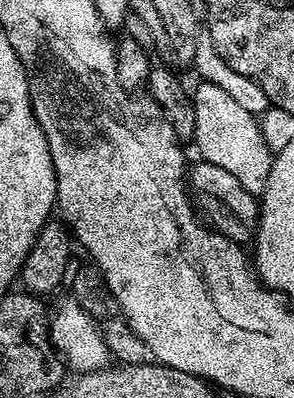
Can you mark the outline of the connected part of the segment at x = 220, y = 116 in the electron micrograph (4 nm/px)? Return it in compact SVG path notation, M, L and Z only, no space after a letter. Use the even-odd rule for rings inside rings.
M205 80L198 82L193 104L195 106L195 136L193 144L199 148L198 156L213 163L213 167L222 167L230 171L245 191L262 194L267 186L273 152L262 138L262 127L256 114L244 111L217 83Z

